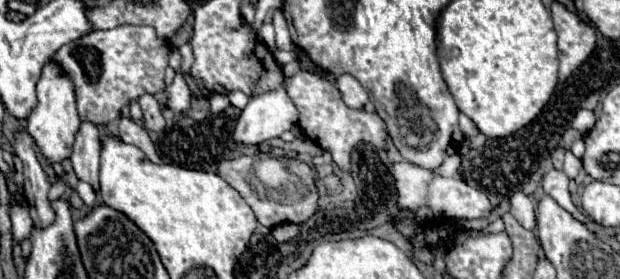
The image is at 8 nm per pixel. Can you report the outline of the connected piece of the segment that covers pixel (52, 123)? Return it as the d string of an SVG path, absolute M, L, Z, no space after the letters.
M48 62L42 70L42 78L40 78L36 90L38 90L38 104L28 118L26 130L34 138L42 158L46 160L46 164L50 164L50 166L62 164L66 158L72 156L74 138L76 138L76 132L80 128L80 118L76 112L74 84L70 78L66 78L62 74L62 70L54 62Z

